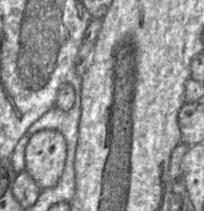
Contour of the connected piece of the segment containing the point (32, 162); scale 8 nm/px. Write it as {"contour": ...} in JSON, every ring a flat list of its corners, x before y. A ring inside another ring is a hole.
{"contour":[[43,129,30,136,25,150,25,171,41,189,57,185,66,163,67,142,56,129]]}

